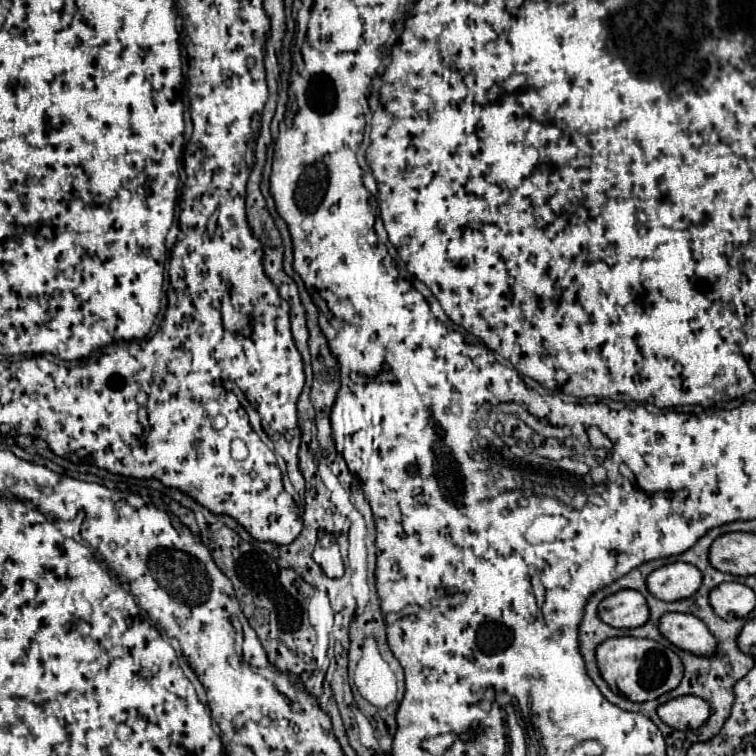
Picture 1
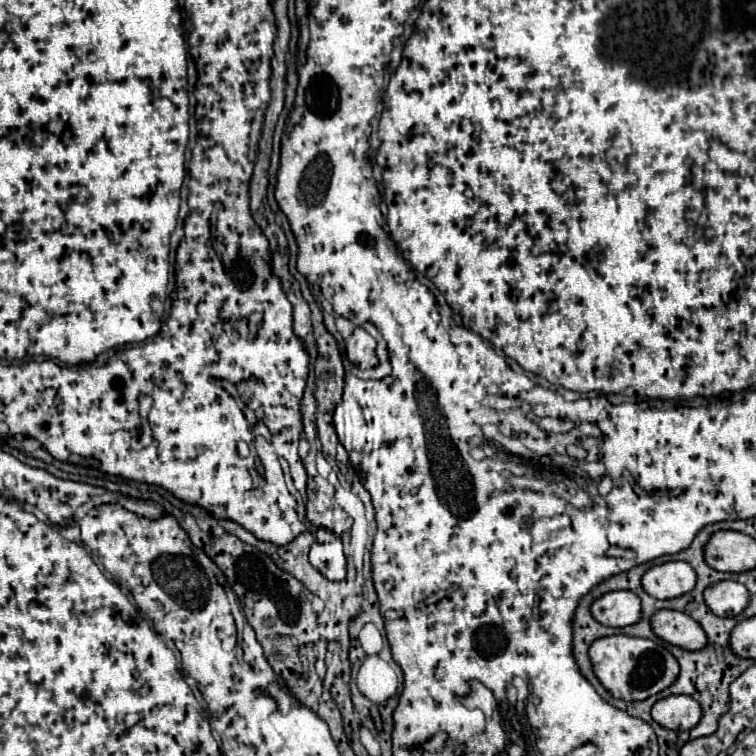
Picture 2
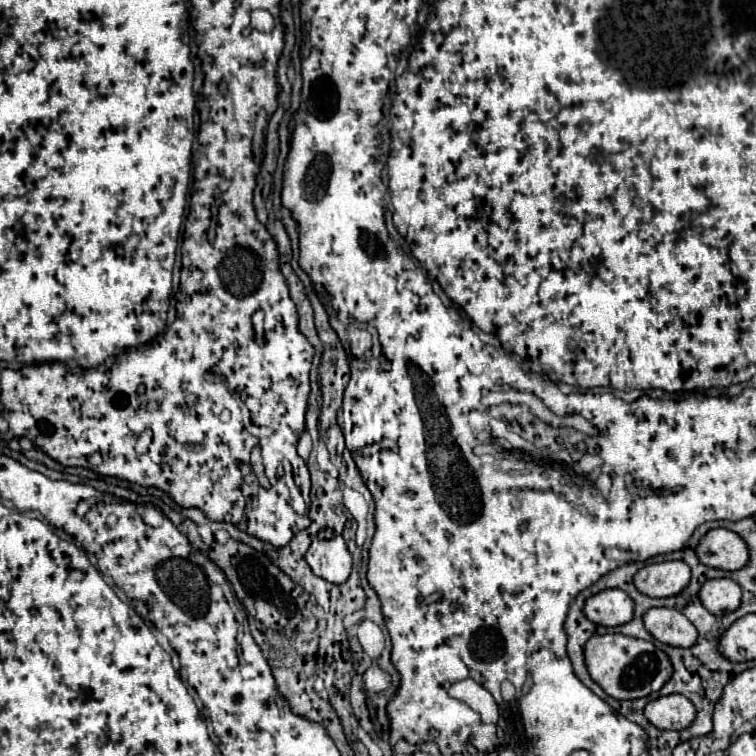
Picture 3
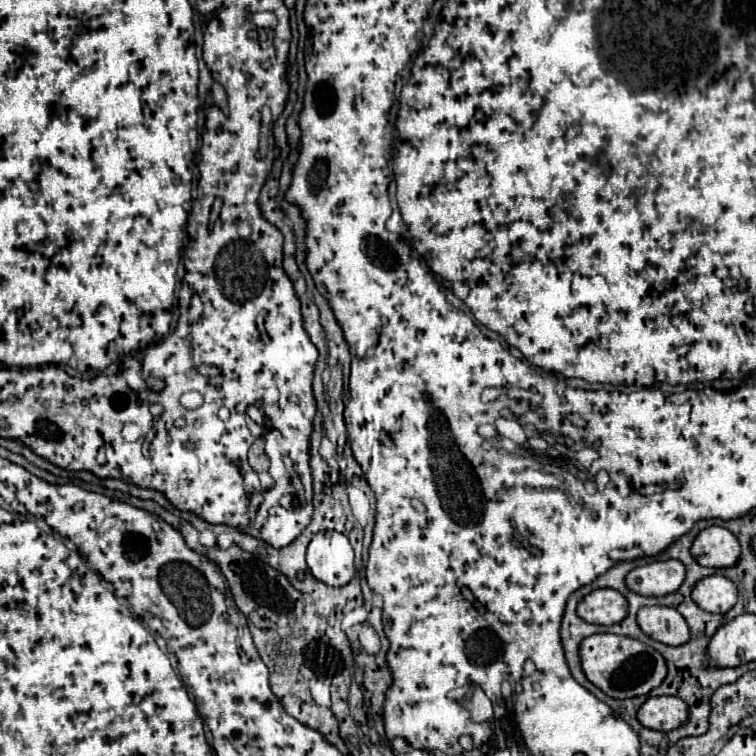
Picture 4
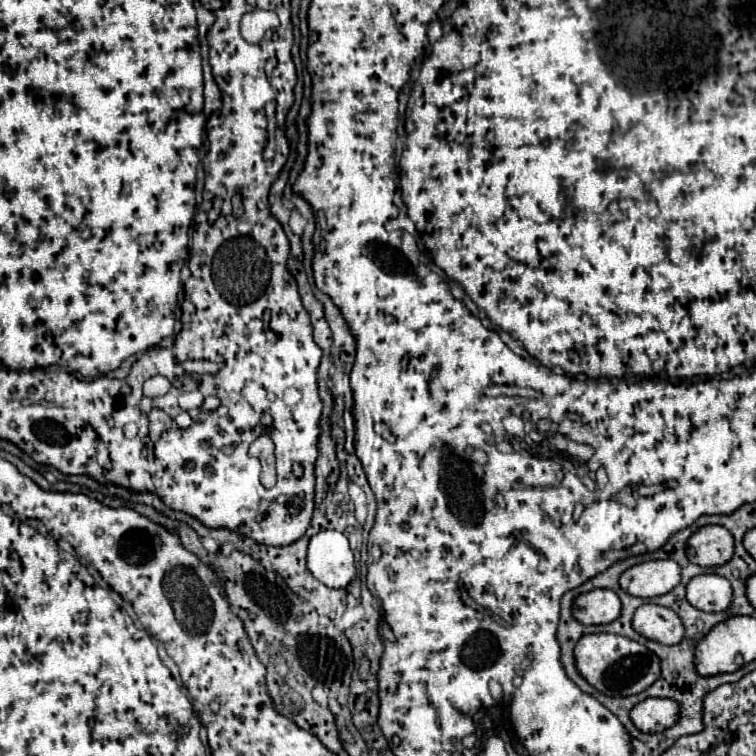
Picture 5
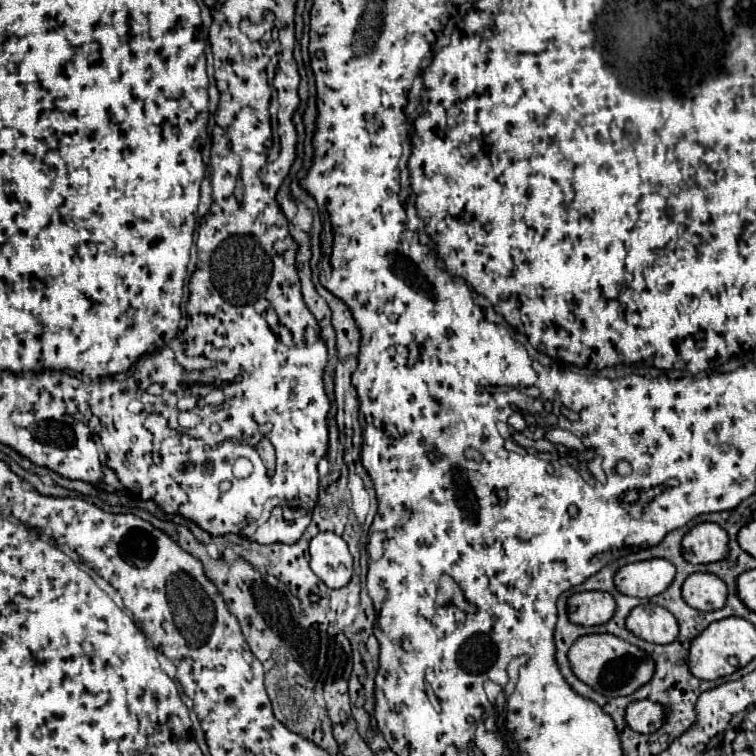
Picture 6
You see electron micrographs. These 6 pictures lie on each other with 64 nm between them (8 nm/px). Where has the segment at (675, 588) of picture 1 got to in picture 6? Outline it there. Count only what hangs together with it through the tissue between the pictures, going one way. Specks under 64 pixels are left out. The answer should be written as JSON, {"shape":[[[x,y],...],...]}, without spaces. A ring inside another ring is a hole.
{"shape":[[[652,558],[652,560],[624,564],[616,572],[614,584],[626,596],[652,598],[664,592],[664,588],[668,588],[674,574],[676,574],[676,568],[672,568],[668,560]]]}

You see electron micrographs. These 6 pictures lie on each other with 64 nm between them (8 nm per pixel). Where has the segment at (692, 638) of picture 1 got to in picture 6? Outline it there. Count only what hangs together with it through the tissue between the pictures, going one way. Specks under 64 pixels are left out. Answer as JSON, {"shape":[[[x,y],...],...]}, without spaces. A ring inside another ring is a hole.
{"shape":[[[658,604],[636,606],[626,618],[626,628],[652,644],[670,644],[678,636],[676,618]]]}

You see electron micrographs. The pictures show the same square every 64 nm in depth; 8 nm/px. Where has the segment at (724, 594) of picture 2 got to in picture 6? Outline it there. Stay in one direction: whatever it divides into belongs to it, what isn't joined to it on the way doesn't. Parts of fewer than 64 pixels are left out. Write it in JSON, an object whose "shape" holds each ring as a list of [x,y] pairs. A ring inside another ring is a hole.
{"shape":[[[694,572],[682,584],[682,598],[696,610],[718,610],[726,600],[726,584],[708,572]]]}

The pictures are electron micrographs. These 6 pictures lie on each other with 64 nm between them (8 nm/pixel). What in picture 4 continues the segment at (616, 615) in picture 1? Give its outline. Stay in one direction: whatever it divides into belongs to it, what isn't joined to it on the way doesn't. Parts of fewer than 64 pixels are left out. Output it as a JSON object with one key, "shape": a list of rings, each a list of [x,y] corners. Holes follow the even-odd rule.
{"shape":[[[600,588],[582,598],[576,608],[576,614],[584,622],[610,626],[626,616],[626,606],[628,602],[624,600],[624,596],[620,596],[620,592],[612,588]]]}

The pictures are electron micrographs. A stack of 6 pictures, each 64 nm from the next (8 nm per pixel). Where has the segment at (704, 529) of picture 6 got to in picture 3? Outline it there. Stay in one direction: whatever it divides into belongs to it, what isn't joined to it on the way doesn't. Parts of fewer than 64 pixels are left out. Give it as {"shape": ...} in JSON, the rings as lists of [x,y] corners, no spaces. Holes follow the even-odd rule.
{"shape":[[[726,528],[708,530],[698,546],[696,556],[704,566],[720,570],[736,570],[748,562],[748,548],[736,532]]]}

